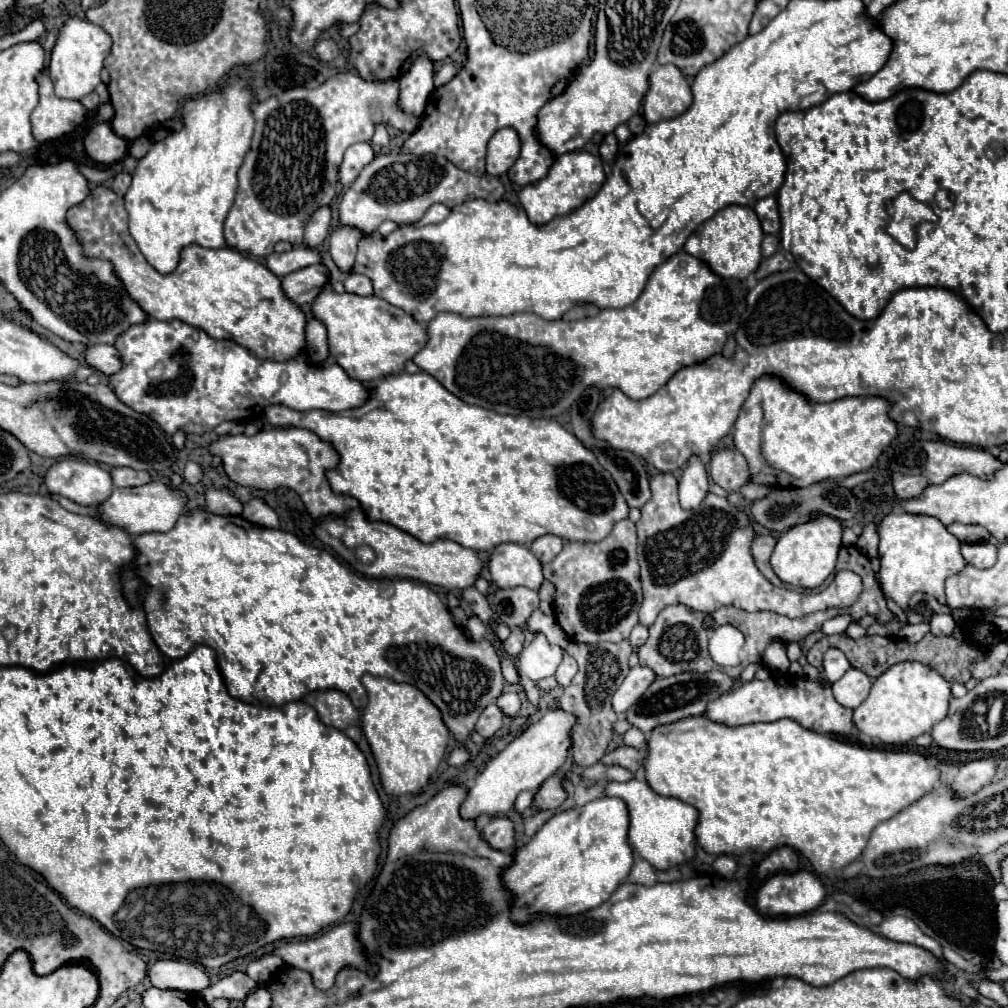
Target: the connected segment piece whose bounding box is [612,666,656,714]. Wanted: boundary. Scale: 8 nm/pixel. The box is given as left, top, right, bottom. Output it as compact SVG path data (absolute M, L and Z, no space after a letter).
M634 666L628 676L624 678L624 682L618 686L618 690L614 692L612 698L612 708L618 714L624 714L630 706L634 706L640 696L648 690L648 686L656 680L656 674L646 668L646 666Z

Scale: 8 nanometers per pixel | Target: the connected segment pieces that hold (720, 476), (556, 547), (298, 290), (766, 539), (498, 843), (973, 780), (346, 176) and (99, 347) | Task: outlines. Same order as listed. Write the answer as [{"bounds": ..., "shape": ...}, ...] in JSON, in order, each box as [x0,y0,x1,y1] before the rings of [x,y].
[{"bounds":[710,448,750,506],"shape":[[[718,448],[710,456],[710,476],[712,480],[730,492],[728,500],[736,506],[746,506],[746,498],[738,494],[738,488],[750,480],[746,458],[734,448]]]},{"bounds":[530,534,562,564],"shape":[[[546,534],[546,536],[536,538],[536,540],[530,544],[530,550],[532,550],[532,554],[534,554],[542,564],[548,564],[548,562],[552,562],[552,558],[562,550],[562,540],[560,540],[558,536]]]},{"bounds":[282,264,328,304],"shape":[[[312,264],[282,278],[282,288],[296,304],[312,304],[320,290],[328,284],[328,268],[324,264]]]},{"bounds":[752,534,776,560],"shape":[[[762,534],[752,544],[752,556],[756,560],[770,560],[770,554],[774,552],[774,546],[776,546],[776,538],[772,534]]]},{"bounds":[482,816,516,852],"shape":[[[496,816],[492,818],[484,828],[482,828],[484,838],[490,842],[492,848],[504,850],[504,852],[512,852],[514,844],[516,844],[516,830],[514,830],[514,822],[506,816]]]},{"bounds":[950,758,998,796],"shape":[[[994,758],[968,762],[968,764],[960,766],[960,770],[958,770],[958,774],[956,774],[956,778],[952,780],[950,786],[960,796],[974,794],[984,784],[992,782],[992,778],[996,776],[996,770],[998,770],[998,760],[994,760]]]},{"bounds":[340,142,374,186],"shape":[[[368,142],[352,144],[344,154],[344,162],[340,164],[340,182],[344,186],[350,186],[358,178],[362,168],[368,162],[372,162],[372,158],[374,158],[374,152],[372,152],[372,146]]]},{"bounds":[86,344,122,374],"shape":[[[96,344],[96,346],[90,346],[86,350],[86,362],[104,372],[104,374],[116,374],[120,368],[122,368],[122,360],[120,360],[120,354],[114,346],[108,346],[108,344]]]}]

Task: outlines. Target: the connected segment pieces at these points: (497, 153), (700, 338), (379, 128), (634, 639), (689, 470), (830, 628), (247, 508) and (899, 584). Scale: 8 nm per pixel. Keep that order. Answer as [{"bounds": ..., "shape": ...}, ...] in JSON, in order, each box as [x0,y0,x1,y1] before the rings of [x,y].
[{"bounds":[486,128,520,176],"shape":[[[512,128],[498,130],[488,142],[486,172],[490,176],[502,176],[516,162],[518,154],[520,154],[520,140],[516,130]]]},{"bounds":[414,250,748,418],"shape":[[[680,250],[678,254],[674,254],[672,258],[668,258],[664,264],[660,264],[652,276],[648,278],[648,284],[642,292],[640,298],[644,298],[644,302],[636,302],[632,306],[626,306],[622,310],[616,310],[616,308],[606,308],[602,310],[600,314],[592,316],[592,318],[582,318],[582,320],[574,320],[574,322],[564,322],[564,320],[544,320],[536,314],[530,314],[530,312],[520,312],[520,314],[512,314],[512,316],[498,316],[498,318],[490,318],[490,316],[482,316],[482,318],[462,318],[458,314],[450,314],[450,312],[444,312],[444,314],[438,314],[430,324],[428,324],[428,344],[414,356],[414,362],[424,370],[428,372],[430,376],[434,376],[448,392],[456,394],[458,398],[462,398],[464,402],[468,404],[476,404],[476,406],[482,406],[482,408],[488,408],[488,410],[494,410],[498,414],[522,414],[522,416],[530,416],[530,418],[554,418],[558,414],[562,414],[564,410],[570,408],[570,404],[590,386],[596,386],[596,388],[606,388],[606,386],[614,386],[614,388],[620,388],[626,396],[634,398],[634,400],[642,400],[642,398],[648,398],[652,394],[656,394],[680,368],[686,368],[686,366],[694,366],[694,364],[702,364],[706,358],[714,356],[714,354],[720,354],[724,344],[726,344],[726,338],[732,336],[738,326],[740,326],[740,314],[744,312],[746,308],[746,296],[748,296],[748,288],[742,280],[736,280],[736,278],[722,278],[718,274],[714,274],[710,270],[710,266],[698,258],[694,258],[692,254]]]},{"bounds":[372,124,388,146],"shape":[[[376,124],[374,126],[374,136],[372,136],[372,144],[376,146],[388,146],[388,132],[386,132],[386,126],[384,124]]]},{"bounds":[630,624,648,646],"shape":[[[636,624],[634,630],[632,630],[632,634],[630,634],[632,646],[642,646],[646,642],[646,638],[648,638],[648,628],[642,626],[642,624]]]},{"bounds":[680,456,708,508],"shape":[[[692,456],[680,478],[680,504],[684,508],[696,508],[708,492],[708,474],[700,456]]]},{"bounds":[822,614,854,634],"shape":[[[838,614],[838,616],[834,616],[834,618],[830,618],[830,620],[824,622],[822,632],[824,634],[842,634],[842,632],[846,632],[846,628],[852,622],[854,622],[854,618],[850,614]]]},{"bounds":[242,497,280,529],"shape":[[[258,497],[243,504],[242,516],[248,518],[248,522],[252,522],[256,526],[262,526],[262,528],[278,529],[280,527],[276,512],[263,499]]]},{"bounds":[878,512,966,610],"shape":[[[890,512],[878,524],[880,536],[880,582],[882,592],[890,596],[902,610],[908,608],[908,600],[916,592],[934,596],[940,604],[946,606],[944,582],[948,576],[960,572],[966,562],[960,554],[960,540],[946,530],[946,526],[926,514],[908,514],[908,512]]]}]

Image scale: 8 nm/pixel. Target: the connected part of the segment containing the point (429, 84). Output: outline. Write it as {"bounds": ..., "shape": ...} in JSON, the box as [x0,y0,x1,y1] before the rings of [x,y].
{"bounds":[398,58,434,116],"shape":[[[418,58],[408,74],[400,78],[400,96],[398,106],[406,114],[420,116],[428,102],[430,92],[434,90],[434,64],[428,58]]]}

